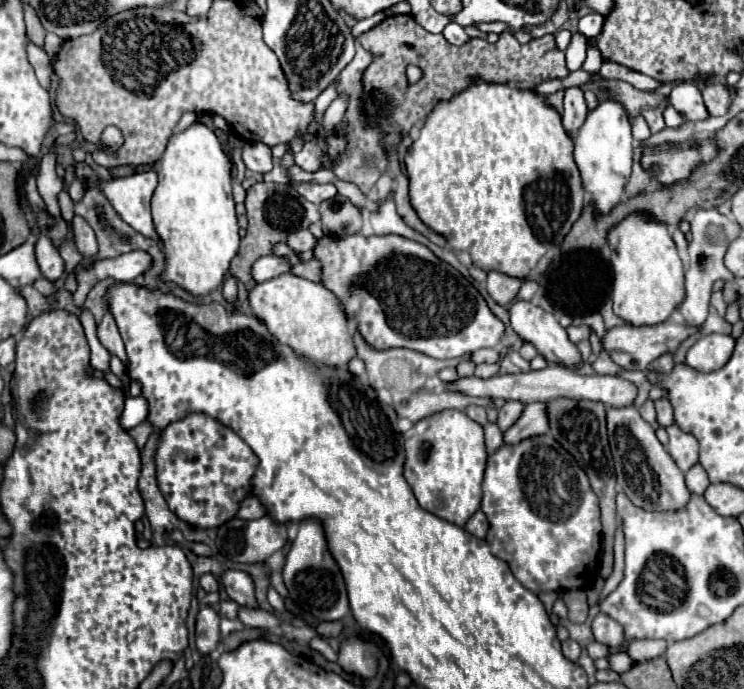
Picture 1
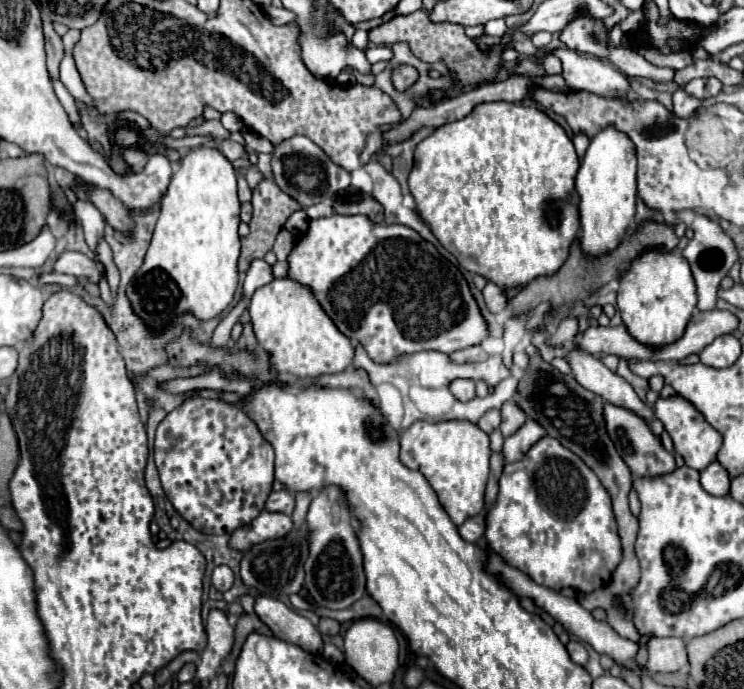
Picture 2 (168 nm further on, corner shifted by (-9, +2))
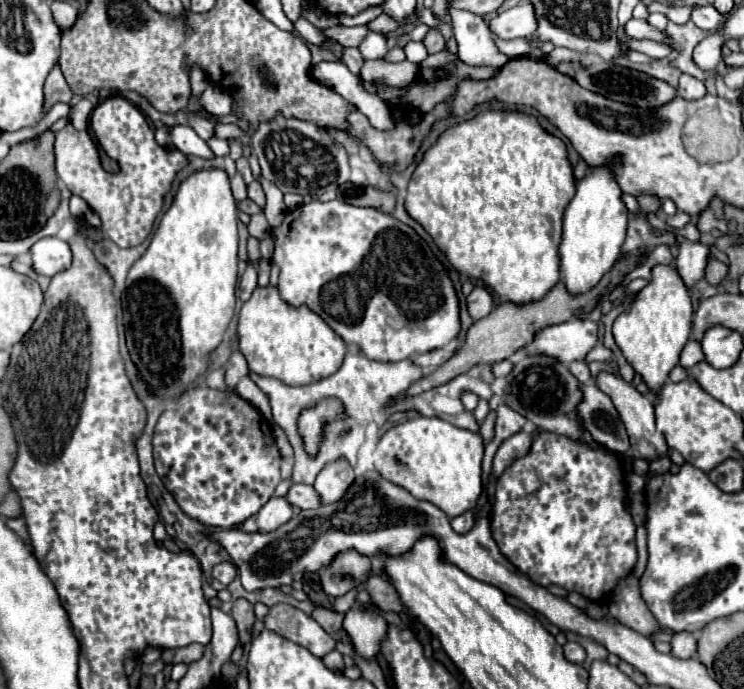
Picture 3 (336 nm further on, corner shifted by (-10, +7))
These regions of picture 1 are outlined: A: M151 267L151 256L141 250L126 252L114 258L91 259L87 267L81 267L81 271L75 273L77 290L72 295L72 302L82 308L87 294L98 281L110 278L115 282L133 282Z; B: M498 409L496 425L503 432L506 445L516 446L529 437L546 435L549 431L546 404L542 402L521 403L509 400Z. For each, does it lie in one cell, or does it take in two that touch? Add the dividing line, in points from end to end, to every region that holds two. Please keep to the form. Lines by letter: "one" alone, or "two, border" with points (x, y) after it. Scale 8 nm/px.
A: one
B: two, border (524, 404), (518, 417), (503, 432)

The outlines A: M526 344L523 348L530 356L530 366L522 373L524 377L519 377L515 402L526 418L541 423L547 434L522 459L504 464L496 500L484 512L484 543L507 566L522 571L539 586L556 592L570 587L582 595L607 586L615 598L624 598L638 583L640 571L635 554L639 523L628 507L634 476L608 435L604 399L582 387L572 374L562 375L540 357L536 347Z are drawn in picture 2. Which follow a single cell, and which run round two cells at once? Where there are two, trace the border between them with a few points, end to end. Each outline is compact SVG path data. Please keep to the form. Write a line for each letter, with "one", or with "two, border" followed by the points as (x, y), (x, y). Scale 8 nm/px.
A: two, border (546, 434), (569, 448), (596, 475), (611, 501), (621, 553), (610, 573), (607, 585)

